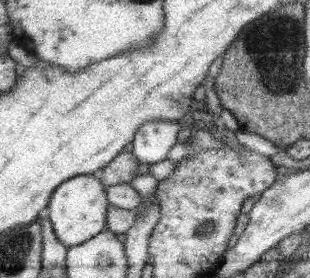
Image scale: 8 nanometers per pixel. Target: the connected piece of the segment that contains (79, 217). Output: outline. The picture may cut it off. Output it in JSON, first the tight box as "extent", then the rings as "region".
{"extent":[45,174,109,248],"region":[[[97,174],[71,177],[52,192],[45,214],[52,223],[52,229],[67,248],[82,245],[85,241],[98,235],[106,227],[106,210],[109,201],[105,186]]]}

